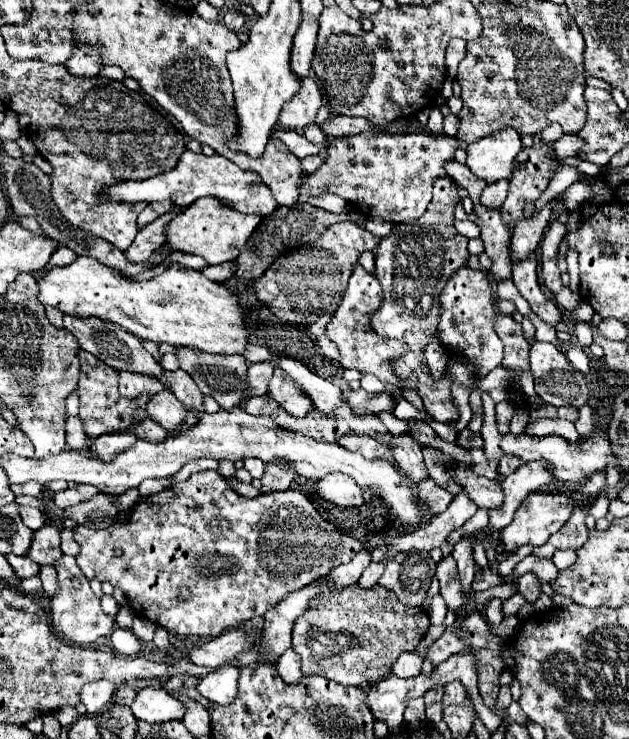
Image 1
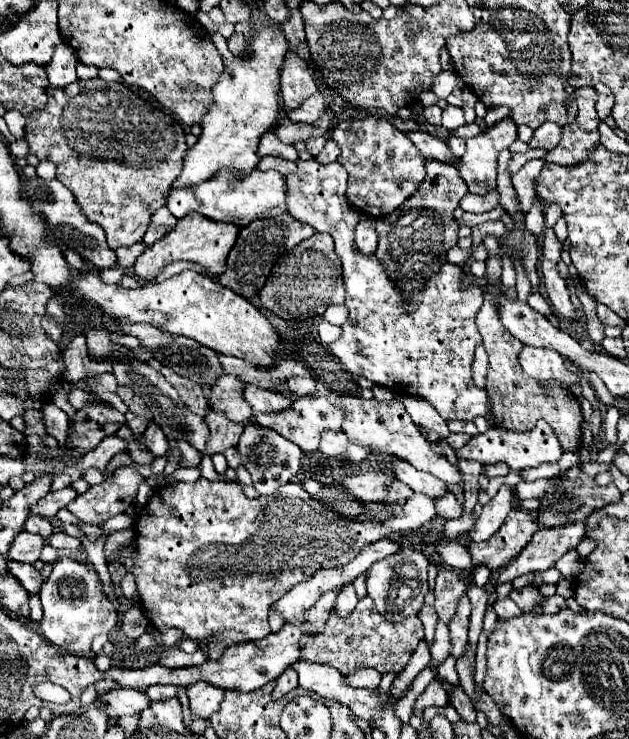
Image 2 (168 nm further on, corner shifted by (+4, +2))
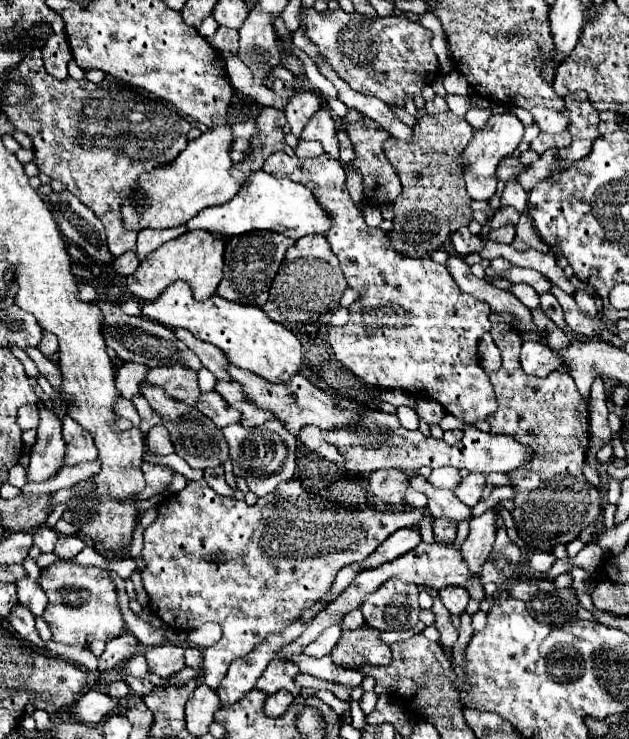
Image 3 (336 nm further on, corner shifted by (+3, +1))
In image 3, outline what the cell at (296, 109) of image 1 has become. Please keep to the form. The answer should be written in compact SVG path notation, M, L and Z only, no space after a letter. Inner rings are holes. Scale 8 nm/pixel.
M320 108L318 114L314 114L314 118L306 124L302 138L304 140L318 140L326 154L330 154L336 160L340 158L340 146L338 146L338 138L334 132L334 120L330 118L326 108Z

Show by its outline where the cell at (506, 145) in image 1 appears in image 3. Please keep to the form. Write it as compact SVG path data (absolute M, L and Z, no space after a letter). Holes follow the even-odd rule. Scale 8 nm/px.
M506 112L506 114L494 114L486 126L478 132L474 132L474 138L470 142L470 146L464 150L464 160L470 164L470 170L464 174L464 180L466 180L466 188L468 188L468 194L474 198L474 200L488 200L496 194L496 166L502 158L510 156L522 142L522 134L524 134L524 126L522 122Z

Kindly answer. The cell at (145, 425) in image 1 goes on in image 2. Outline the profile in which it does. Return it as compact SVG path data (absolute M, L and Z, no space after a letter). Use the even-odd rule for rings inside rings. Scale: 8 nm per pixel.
M149 423L149 425L147 425L147 429L145 429L145 433L141 435L141 439L143 439L145 449L149 449L155 457L165 455L165 453L167 453L167 449L169 449L167 437L163 435L163 431L161 431L161 427L159 427L157 423Z

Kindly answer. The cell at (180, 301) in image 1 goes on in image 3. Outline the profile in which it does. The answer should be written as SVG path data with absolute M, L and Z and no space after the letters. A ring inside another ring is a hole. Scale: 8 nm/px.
M178 280L168 286L168 290L156 302L142 304L142 314L166 326L182 326L190 330L196 338L220 348L230 364L244 368L272 384L286 384L290 378L302 372L304 348L300 340L284 326L272 322L258 306L226 302L218 294L210 296L206 302L196 302L190 294L190 286Z

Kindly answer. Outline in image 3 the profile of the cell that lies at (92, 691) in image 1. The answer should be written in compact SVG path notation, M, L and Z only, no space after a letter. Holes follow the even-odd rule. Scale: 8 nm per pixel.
M118 680L118 682L110 684L108 694L110 694L112 698L116 698L116 700L122 700L122 698L128 698L128 696L130 696L130 690L128 690L128 686L126 686L122 680Z

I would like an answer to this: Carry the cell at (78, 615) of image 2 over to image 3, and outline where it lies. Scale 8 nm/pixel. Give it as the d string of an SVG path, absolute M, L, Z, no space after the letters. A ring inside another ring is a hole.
M56 560L54 564L50 564L48 568L42 570L42 574L38 578L38 584L44 590L44 594L48 596L48 606L42 614L42 618L50 626L54 642L88 646L94 640L108 642L108 640L112 640L112 638L116 638L124 632L124 620L122 620L122 614L120 614L120 608L118 608L116 584L110 580L110 574L106 570L96 568L96 566L80 566L76 562Z

